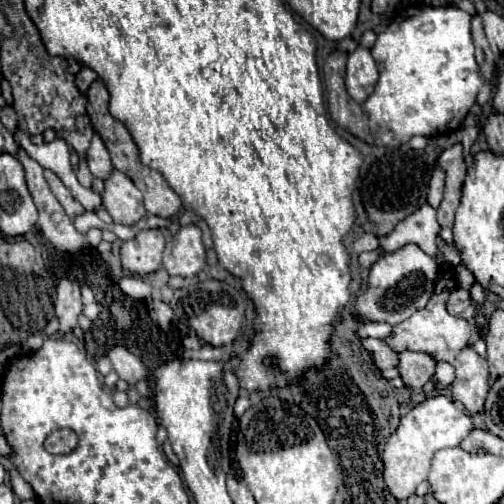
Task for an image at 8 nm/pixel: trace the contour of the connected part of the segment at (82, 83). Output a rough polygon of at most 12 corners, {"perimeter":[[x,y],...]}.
{"perimeter":[[82,67],[76,75],[76,87],[86,93],[92,81],[98,79],[96,71]]}

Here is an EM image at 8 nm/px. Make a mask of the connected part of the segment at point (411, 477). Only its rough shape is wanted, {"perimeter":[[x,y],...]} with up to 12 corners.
{"perimeter":[[428,397],[382,453],[390,495],[426,481],[432,453],[472,431],[464,407]]}

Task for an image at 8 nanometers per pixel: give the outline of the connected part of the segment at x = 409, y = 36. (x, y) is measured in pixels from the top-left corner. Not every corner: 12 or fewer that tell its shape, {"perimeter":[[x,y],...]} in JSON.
{"perimeter":[[412,5],[372,47],[376,145],[458,129],[472,15]]}

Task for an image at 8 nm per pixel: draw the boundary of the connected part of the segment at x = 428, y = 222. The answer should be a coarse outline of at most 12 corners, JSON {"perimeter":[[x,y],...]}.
{"perimeter":[[424,203],[378,249],[394,253],[414,243],[434,257],[440,225],[436,209]]}

